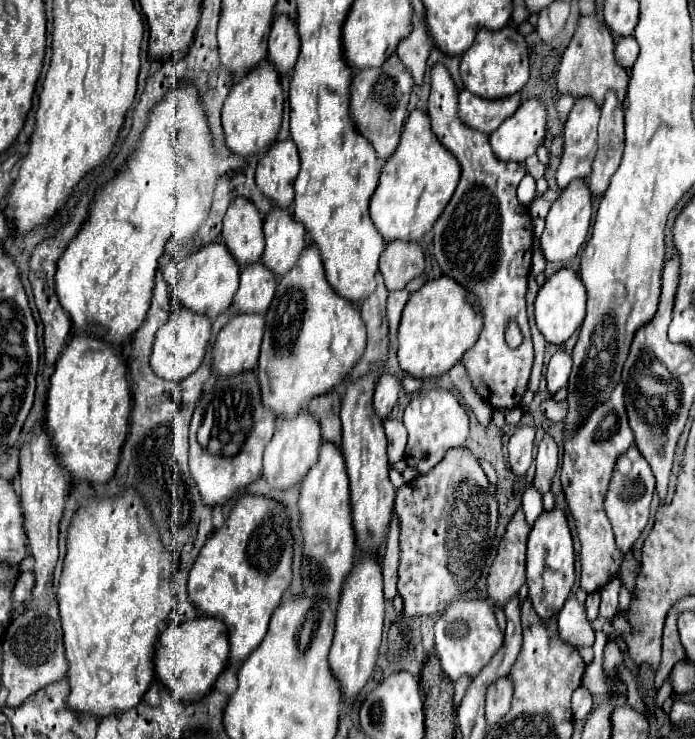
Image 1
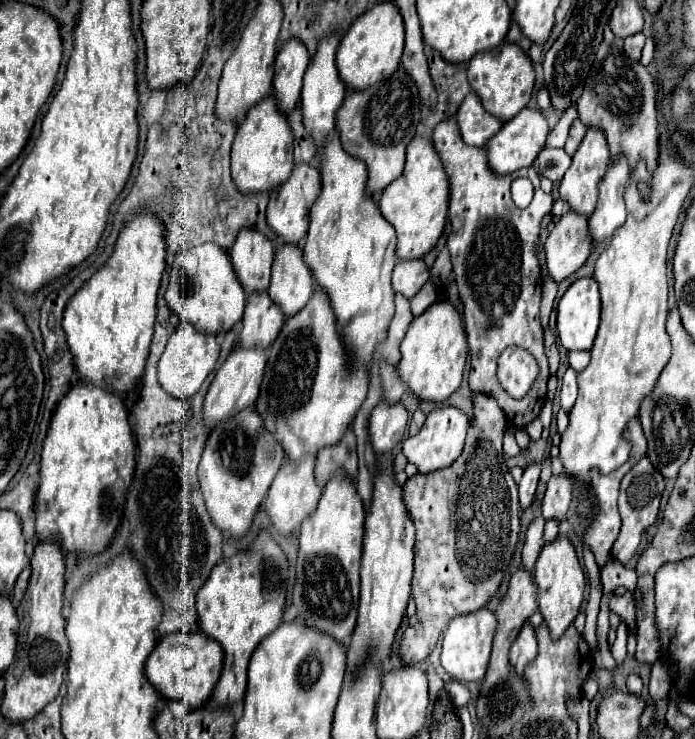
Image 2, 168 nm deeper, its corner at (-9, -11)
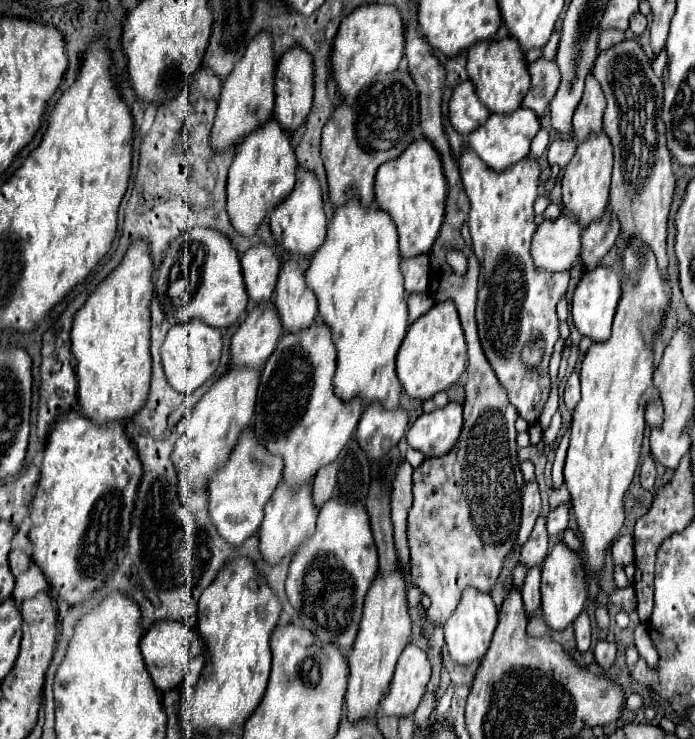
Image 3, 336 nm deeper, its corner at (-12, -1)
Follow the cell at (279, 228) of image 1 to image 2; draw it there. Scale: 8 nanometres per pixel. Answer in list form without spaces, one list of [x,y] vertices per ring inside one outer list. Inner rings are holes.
[[[285,243],[281,249],[277,249],[273,259],[273,275],[267,291],[269,297],[289,317],[309,301],[313,291],[313,275],[309,275],[309,267],[305,267],[301,249],[289,247],[289,243]]]

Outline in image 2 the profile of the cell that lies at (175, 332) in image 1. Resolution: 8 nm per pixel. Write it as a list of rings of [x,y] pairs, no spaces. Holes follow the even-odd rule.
[[[181,323],[175,333],[169,337],[167,347],[159,359],[159,383],[175,399],[191,399],[207,375],[213,371],[215,361],[219,357],[219,343],[215,335],[205,335],[197,331],[191,323]]]

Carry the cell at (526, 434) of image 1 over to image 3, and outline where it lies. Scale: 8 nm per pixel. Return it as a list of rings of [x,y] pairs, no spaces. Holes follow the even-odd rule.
[[[530,481],[522,487],[522,523],[520,523],[520,531],[518,531],[518,539],[514,549],[520,549],[526,539],[530,537],[530,531],[538,519],[540,513],[540,493],[538,493],[538,483]]]

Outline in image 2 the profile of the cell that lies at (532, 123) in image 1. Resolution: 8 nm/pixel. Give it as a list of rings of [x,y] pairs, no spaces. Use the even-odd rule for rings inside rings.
[[[527,107],[521,109],[513,119],[505,121],[501,131],[495,137],[491,137],[489,143],[485,145],[491,169],[499,175],[507,175],[507,173],[513,173],[517,169],[529,167],[535,161],[535,157],[539,155],[539,151],[545,147],[547,135],[549,135],[549,127],[547,127],[545,117],[541,115],[541,111],[527,109]]]

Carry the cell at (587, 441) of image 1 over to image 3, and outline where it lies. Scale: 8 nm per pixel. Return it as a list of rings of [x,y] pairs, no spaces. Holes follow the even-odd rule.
[[[656,399],[652,403],[646,403],[646,423],[648,423],[648,427],[658,425],[660,419],[662,419],[662,403],[660,403],[660,399]]]

